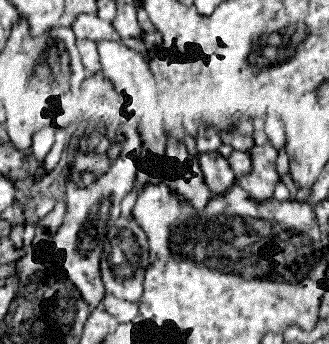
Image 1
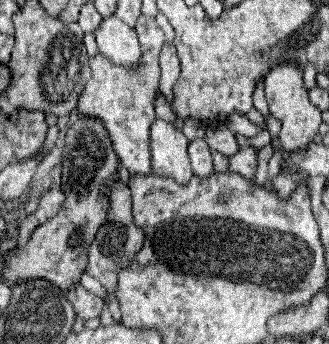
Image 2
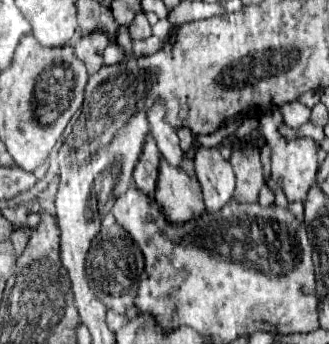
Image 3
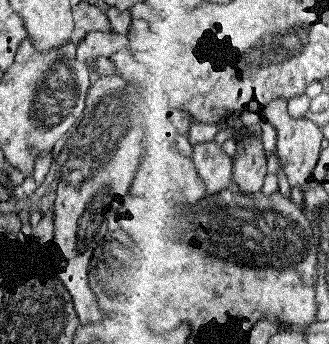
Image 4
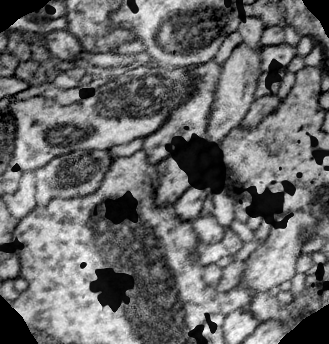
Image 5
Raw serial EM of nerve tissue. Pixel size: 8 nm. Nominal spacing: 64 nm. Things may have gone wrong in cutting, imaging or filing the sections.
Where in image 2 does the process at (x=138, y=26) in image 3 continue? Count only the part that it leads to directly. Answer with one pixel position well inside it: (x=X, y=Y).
(x=129, y=0)

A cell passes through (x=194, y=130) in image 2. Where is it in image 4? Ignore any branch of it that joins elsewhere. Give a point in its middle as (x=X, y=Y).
(x=200, y=134)

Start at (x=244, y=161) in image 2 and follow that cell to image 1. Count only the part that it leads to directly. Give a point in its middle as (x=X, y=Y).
(x=242, y=164)

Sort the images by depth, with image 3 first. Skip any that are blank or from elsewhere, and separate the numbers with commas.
3, 4, 1, 5, 2

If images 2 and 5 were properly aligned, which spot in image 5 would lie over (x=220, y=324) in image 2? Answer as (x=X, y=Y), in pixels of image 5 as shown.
(x=67, y=301)

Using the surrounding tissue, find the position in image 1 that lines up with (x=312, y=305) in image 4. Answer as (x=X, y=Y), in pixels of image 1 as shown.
(x=320, y=315)

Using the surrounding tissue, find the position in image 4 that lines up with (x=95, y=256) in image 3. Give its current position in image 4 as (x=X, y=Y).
(x=94, y=265)

